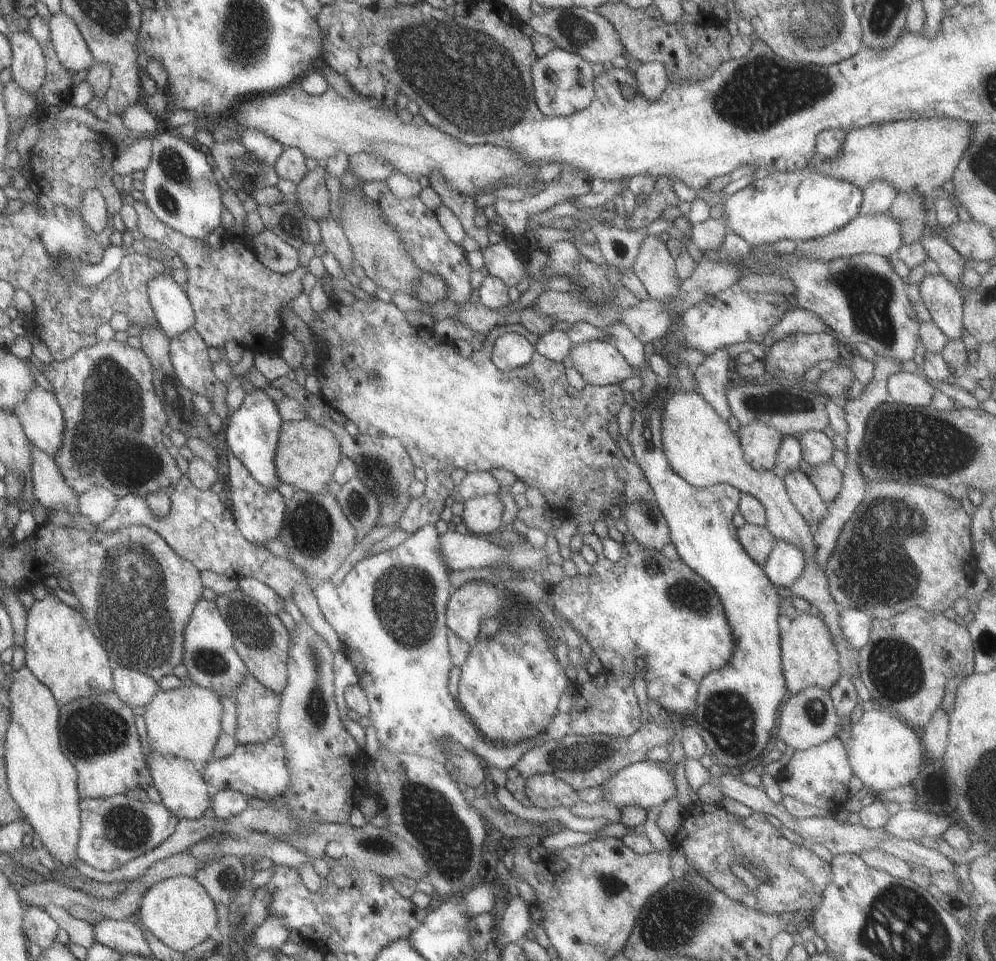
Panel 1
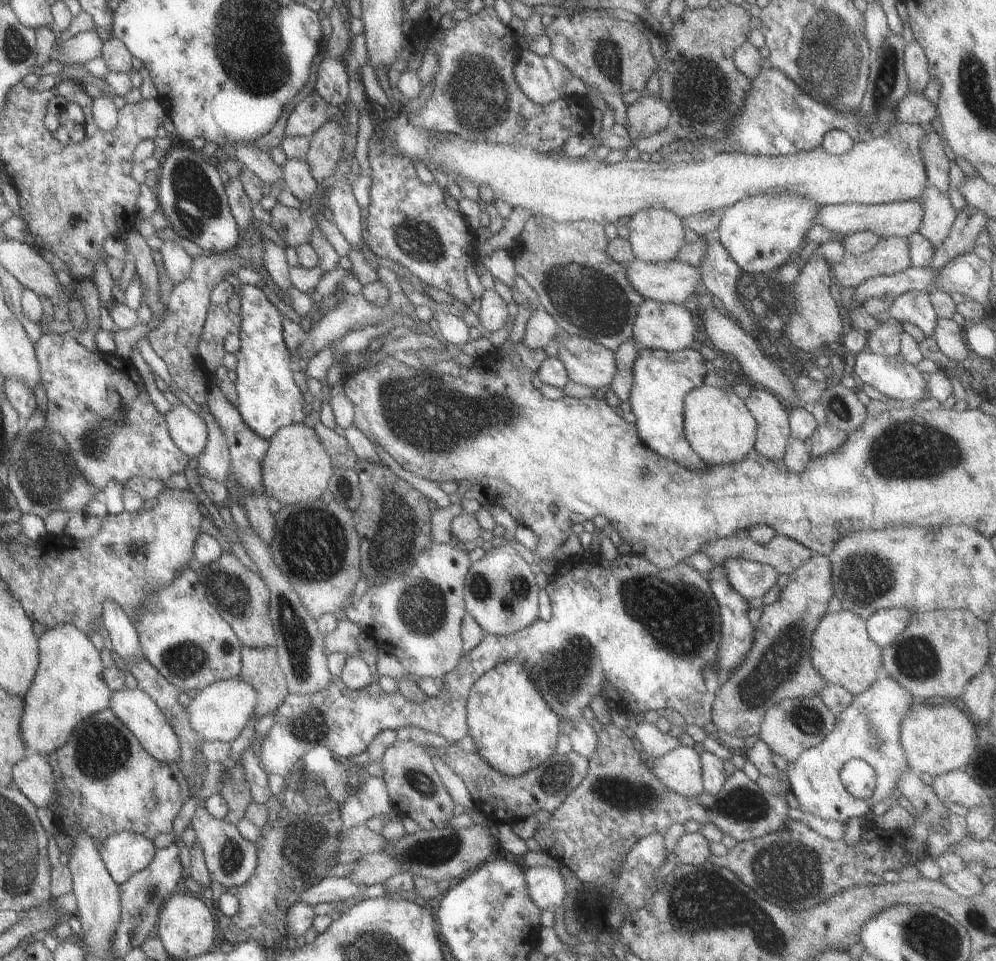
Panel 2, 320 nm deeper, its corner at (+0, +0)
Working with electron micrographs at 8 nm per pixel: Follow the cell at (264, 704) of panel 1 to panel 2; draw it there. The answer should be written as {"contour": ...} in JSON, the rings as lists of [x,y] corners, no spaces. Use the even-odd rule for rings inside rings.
{"contour":[[[271,645],[263,648],[241,646],[238,677],[255,691],[252,715],[258,718],[275,712],[289,693],[277,662],[276,650]]]}

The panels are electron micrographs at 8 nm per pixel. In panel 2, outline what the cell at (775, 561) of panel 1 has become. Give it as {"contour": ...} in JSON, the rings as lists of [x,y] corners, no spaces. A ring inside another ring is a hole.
{"contour":[[[742,558],[725,559],[719,566],[733,590],[745,600],[760,599],[778,576],[771,566]]]}

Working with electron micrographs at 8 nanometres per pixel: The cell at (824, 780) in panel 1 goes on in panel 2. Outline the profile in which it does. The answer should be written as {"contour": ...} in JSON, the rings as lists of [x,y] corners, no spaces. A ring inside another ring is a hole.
{"contour":[[[887,675],[878,676],[868,689],[852,695],[845,710],[836,716],[832,731],[819,744],[804,750],[793,762],[788,762],[783,771],[799,810],[825,821],[842,823],[855,816],[870,815],[877,802],[890,803],[897,779],[904,771],[912,772],[898,737],[900,722],[911,705],[908,690]],[[849,759],[866,762],[876,774],[872,793],[867,798],[853,798],[840,781],[839,770]]]}

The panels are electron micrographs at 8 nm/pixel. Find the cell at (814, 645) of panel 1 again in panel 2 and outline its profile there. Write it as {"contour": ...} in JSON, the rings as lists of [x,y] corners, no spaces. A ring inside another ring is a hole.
{"contour":[[[840,609],[825,613],[817,623],[810,638],[810,663],[829,685],[842,686],[852,695],[868,689],[881,674],[880,647],[866,633],[866,619]]]}

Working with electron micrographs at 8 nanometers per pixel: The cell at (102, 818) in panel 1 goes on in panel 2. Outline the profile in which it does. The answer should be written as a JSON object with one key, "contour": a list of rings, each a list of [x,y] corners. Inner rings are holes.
{"contour":[[[119,831],[102,839],[97,850],[109,876],[120,885],[151,862],[156,848],[141,835]]]}

